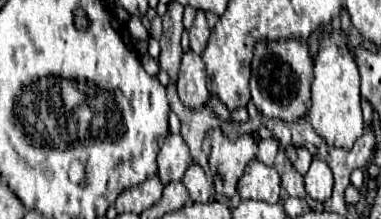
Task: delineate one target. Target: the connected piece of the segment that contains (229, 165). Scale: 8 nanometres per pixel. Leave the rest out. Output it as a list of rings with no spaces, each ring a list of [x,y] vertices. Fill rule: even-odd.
[[[212,128],[204,138],[204,154],[214,174],[216,192],[232,198],[246,164],[258,154],[258,144],[252,134],[240,134],[236,140],[230,140],[220,128]]]

